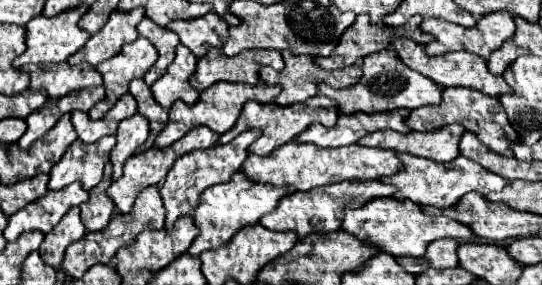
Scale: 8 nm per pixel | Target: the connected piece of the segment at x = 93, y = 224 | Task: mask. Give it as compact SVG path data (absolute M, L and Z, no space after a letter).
M108 162L108 164L106 164L106 170L104 170L102 182L90 190L88 202L80 204L82 224L84 224L86 230L90 230L90 232L100 230L100 228L104 228L104 226L110 222L110 214L112 214L112 210L114 210L114 202L112 202L112 198L108 198L108 194L106 194L106 190L108 190L110 184L112 184L112 164Z

